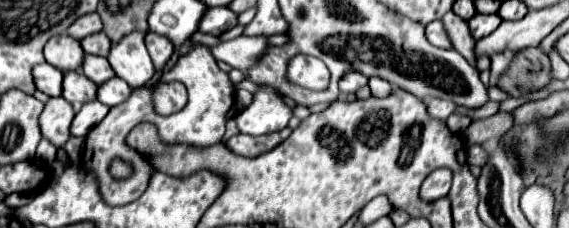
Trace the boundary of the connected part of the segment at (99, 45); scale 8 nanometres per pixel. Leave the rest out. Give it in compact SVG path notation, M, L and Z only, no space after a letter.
M94 33L94 35L90 35L90 37L84 37L82 41L80 41L80 45L82 45L82 49L86 51L86 53L90 53L90 55L100 55L100 57L106 57L106 53L110 51L110 39L106 37L106 33Z

